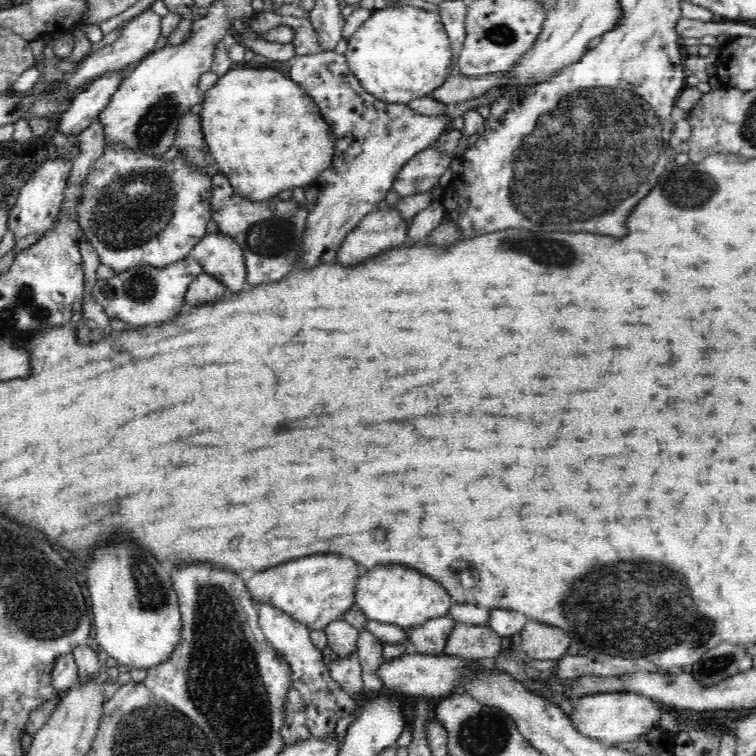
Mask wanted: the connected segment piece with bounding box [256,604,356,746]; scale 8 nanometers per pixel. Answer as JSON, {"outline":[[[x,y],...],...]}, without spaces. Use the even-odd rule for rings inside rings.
{"outline":[[[258,606],[260,614],[260,634],[266,638],[276,652],[282,652],[284,660],[290,666],[290,688],[286,694],[282,738],[286,746],[302,742],[306,738],[322,738],[336,730],[340,718],[350,716],[356,710],[356,702],[344,694],[344,690],[332,678],[330,666],[322,660],[322,650],[312,642],[310,630],[300,622],[294,622],[274,606]]]}

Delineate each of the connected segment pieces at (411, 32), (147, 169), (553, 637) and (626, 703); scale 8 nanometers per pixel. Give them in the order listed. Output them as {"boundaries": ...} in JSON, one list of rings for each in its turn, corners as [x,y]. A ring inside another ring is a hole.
{"boundaries":[[[[406,4],[402,8],[392,6],[372,12],[372,16],[362,24],[362,28],[352,34],[348,42],[346,60],[350,72],[358,78],[362,88],[366,88],[366,92],[380,98],[382,102],[396,102],[406,106],[412,100],[430,96],[432,90],[440,88],[452,76],[452,46],[442,16],[438,12],[426,12],[422,8],[414,8]]],[[[110,144],[104,152],[102,158],[98,158],[96,162],[90,164],[90,170],[86,172],[86,178],[78,184],[78,196],[76,196],[76,204],[74,204],[74,222],[78,224],[78,228],[84,232],[86,242],[92,246],[92,250],[98,254],[100,264],[114,268],[114,272],[122,274],[134,266],[168,266],[174,262],[180,262],[182,258],[190,256],[190,252],[194,250],[194,246],[198,242],[202,242],[202,238],[208,236],[208,222],[212,220],[212,198],[214,198],[214,176],[208,174],[208,170],[200,164],[190,160],[190,156],[180,154],[174,160],[164,160],[162,156],[148,156],[146,152],[134,152],[134,148],[126,148],[126,144]]],[[[528,620],[520,636],[522,652],[530,660],[562,660],[572,644],[572,638],[564,630],[532,620]]],[[[596,694],[596,696],[586,696],[574,702],[572,712],[568,714],[572,726],[584,736],[592,738],[596,742],[604,744],[624,744],[624,742],[634,742],[640,738],[644,732],[650,728],[658,726],[662,716],[662,708],[652,702],[650,698],[644,698],[640,694]]]]}

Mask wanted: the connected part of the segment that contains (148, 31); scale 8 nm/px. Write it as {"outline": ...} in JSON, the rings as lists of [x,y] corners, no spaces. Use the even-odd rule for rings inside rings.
{"outline":[[[152,10],[142,12],[140,16],[136,16],[132,22],[128,22],[128,24],[124,26],[120,38],[118,38],[114,44],[110,44],[110,46],[98,50],[96,54],[90,54],[90,56],[86,58],[86,62],[80,64],[78,72],[70,78],[70,88],[72,88],[74,92],[84,90],[92,80],[96,80],[96,78],[100,78],[100,76],[106,76],[106,74],[110,74],[110,72],[120,72],[120,70],[124,70],[124,68],[132,68],[132,66],[140,64],[144,58],[148,58],[152,52],[156,52],[156,44],[158,44],[160,38],[162,38],[162,16],[158,16],[158,14],[152,12]]]}

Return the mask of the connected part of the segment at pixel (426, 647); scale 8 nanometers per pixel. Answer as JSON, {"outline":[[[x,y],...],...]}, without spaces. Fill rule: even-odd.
{"outline":[[[446,616],[446,618],[434,618],[416,628],[408,628],[406,636],[408,642],[412,642],[412,646],[416,648],[416,654],[444,656],[452,630],[454,630],[454,620],[452,616]]]}

